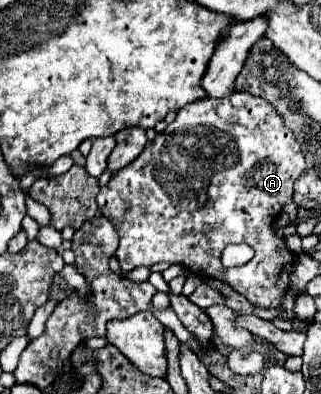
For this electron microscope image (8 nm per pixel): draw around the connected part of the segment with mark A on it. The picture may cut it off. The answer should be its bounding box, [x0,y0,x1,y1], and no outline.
[96,90,304,308]

